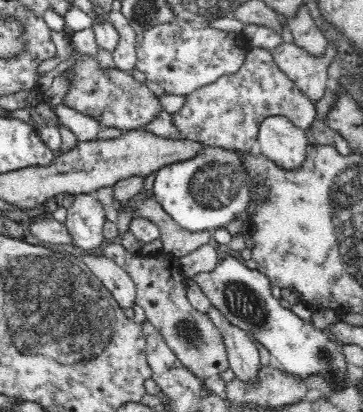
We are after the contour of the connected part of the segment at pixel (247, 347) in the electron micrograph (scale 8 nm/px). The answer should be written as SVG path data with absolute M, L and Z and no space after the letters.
M213 305L207 314L222 334L229 367L240 380L255 384L261 364L258 349L252 339Z

